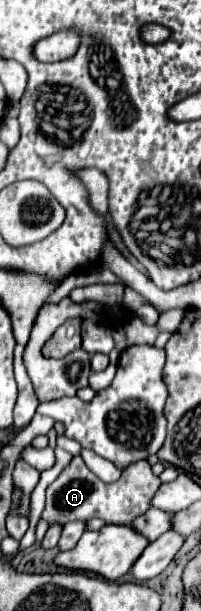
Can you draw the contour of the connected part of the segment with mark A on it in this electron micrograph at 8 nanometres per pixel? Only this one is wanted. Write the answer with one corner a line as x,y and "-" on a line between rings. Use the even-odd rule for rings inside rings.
72,457
72,461
64,467
64,471
56,477
54,483
46,489
46,507
42,517
48,523
70,523
70,521
90,521
94,517
106,519
108,523
130,523
134,517
146,513
150,509
150,497
158,491
160,479
152,473
148,461
136,461
126,467
118,481
104,483
96,477
82,457

